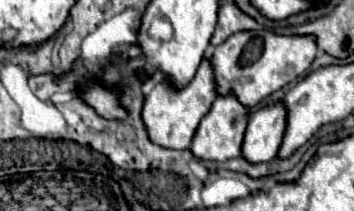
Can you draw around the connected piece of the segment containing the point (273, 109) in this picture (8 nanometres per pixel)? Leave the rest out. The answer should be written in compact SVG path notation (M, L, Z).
M282 103L262 107L248 119L242 143L242 157L250 163L268 163L276 157L286 129L286 109Z

